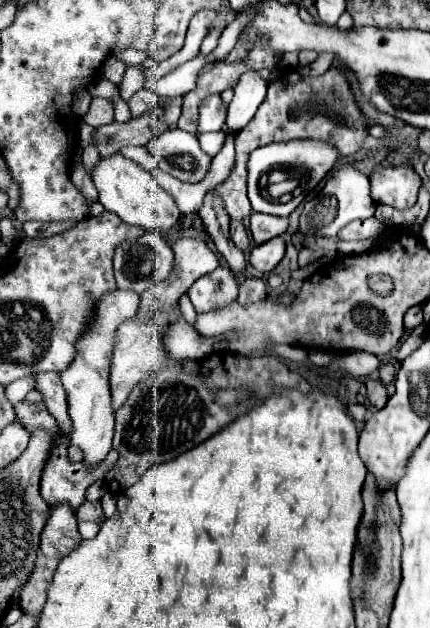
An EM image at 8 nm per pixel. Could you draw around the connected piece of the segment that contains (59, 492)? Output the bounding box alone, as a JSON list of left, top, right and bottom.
[40,440,118,512]

